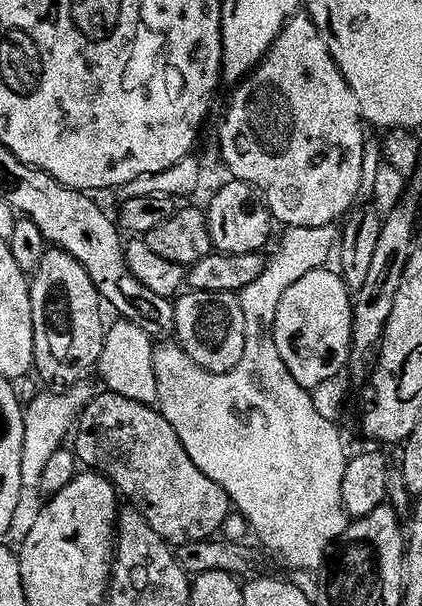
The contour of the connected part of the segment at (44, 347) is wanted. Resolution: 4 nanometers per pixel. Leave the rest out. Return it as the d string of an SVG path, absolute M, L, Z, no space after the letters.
M55 247L49 248L48 252L44 254L42 263L36 272L31 274L30 288L32 290L32 314L34 315L34 351L36 352L36 363L34 366L35 372L41 373L46 380L49 381L49 386L52 387L76 387L85 380L87 373L97 368L100 363L100 356L102 355L102 347L104 346L104 335L106 332L106 320L100 314L100 305L102 306L102 298L98 290L94 287L94 279L90 279L90 275L86 271L86 267L82 267L82 263L78 263L78 259L74 259L74 255L70 255L62 249Z

